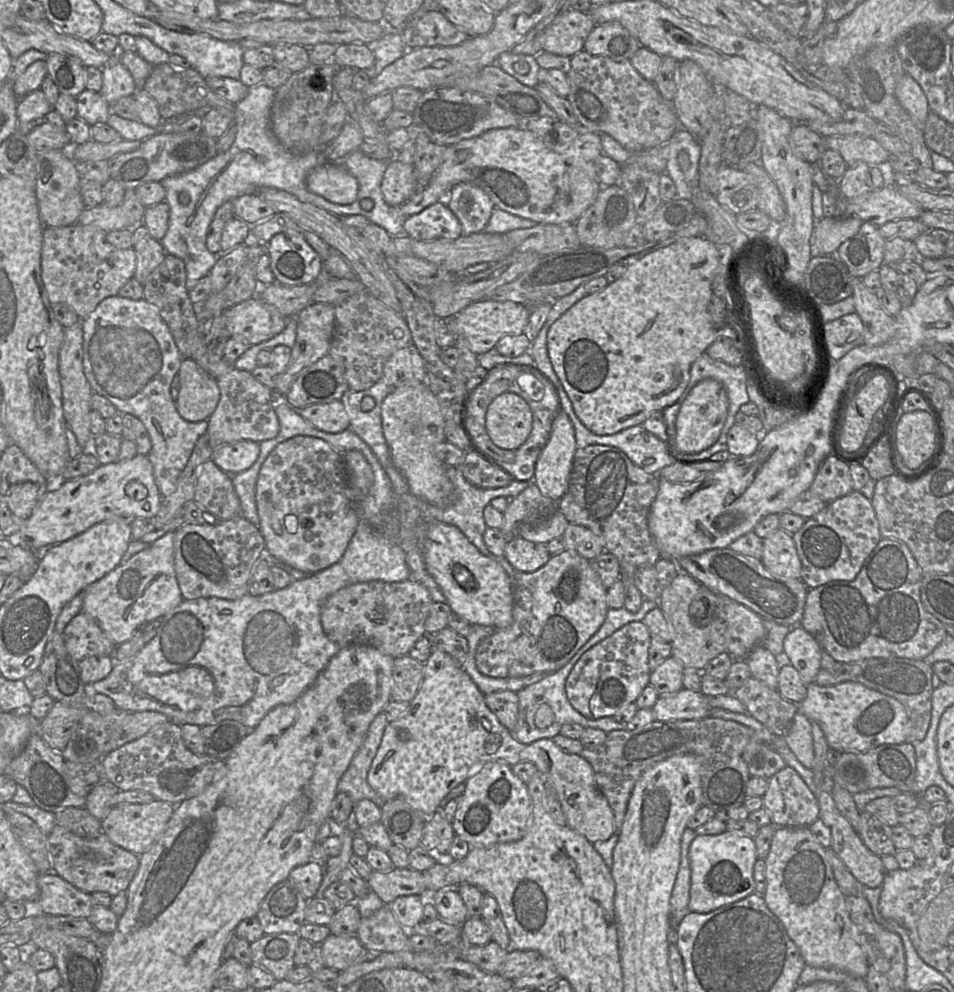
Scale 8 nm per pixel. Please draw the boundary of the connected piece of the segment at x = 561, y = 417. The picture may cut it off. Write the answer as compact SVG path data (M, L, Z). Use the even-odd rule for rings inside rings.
M559 409L549 440L536 461L532 481L544 496L558 501L566 493L577 448L574 426Z

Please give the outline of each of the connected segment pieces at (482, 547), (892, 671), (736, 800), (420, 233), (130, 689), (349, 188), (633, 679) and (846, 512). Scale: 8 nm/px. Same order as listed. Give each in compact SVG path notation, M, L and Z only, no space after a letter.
M447 467L447 473L457 489L457 500L454 504L448 507L432 505L425 500L414 496L410 492L398 494L394 490L394 495L398 498L399 502L403 502L404 508L417 508L421 512L422 520L439 521L458 527L483 555L499 563L500 559L489 551L484 541L484 533L488 528L484 519L484 509L495 497L515 497L519 495L523 490L528 488L531 482L512 480L512 482L505 487L479 488L466 480L458 467Z
M889 657L851 663L836 662L831 668L821 668L813 682L819 686L832 686L848 681L858 682L898 700L903 704L907 714L906 743L913 744L925 738L930 726L933 676L932 666L924 660Z
M709 716L709 717L705 717L705 718L700 718L700 719L690 719L690 720L669 720L669 721L660 721L660 720L654 720L653 722L651 722L650 724L641 727L641 728L637 728L635 730L614 730L611 732L607 733L606 739L605 741L594 748L583 748L583 750L580 752L580 756L583 757L585 760L587 760L590 765L593 768L593 772L594 772L594 778L596 781L596 784L599 788L599 790L602 792L602 794L606 797L613 813L614 813L614 825L615 825L615 831L614 833L619 833L619 830L622 826L624 817L625 817L625 813L627 810L627 804L629 801L629 798L631 796L631 793L633 791L633 788L635 786L635 784L637 783L637 781L639 780L639 778L642 776L642 774L649 769L650 767L652 767L653 765L655 765L656 763L665 760L671 756L674 755L680 755L680 754L694 754L698 757L701 758L701 768L702 768L702 804L704 806L710 807L712 808L714 811L722 811L722 810L730 810L730 809L734 809L734 808L738 808L743 806L744 801L747 798L746 795L746 787L747 787L747 783L750 780L750 778L752 777L752 775L749 772L748 769L748 765L747 762L749 761L749 759L759 753L760 748L761 747L768 747L768 748L773 748L774 746L774 740L777 737L781 737L784 739L785 743L787 744L785 737L783 736L778 736L773 734L767 727L765 727L763 725L763 729L761 730L754 730L748 726L745 726L743 724L740 724L738 722L735 721L731 721L731 720L726 720L723 718L716 718L713 716Z
M444 202L407 217L403 227L408 237L419 241L457 239L463 235L459 220Z
M360 518L339 562L296 580L287 588L260 596L245 595L234 601L216 597L182 601L161 616L156 635L140 651L125 661L116 661L107 677L87 685L91 685L96 693L111 698L117 708L129 712L159 712L178 725L201 727L234 720L254 729L274 707L295 702L342 648L329 640L322 627L321 609L329 596L360 582L402 582L412 578L401 551L382 536L369 522Z
M330 163L316 167L306 178L309 191L339 205L356 201L359 185L354 176L344 169L342 163Z
M642 621L630 622L612 635L586 650L570 671L565 690L570 704L584 717L598 719L613 717L630 703L634 703L642 690L649 685L651 667L649 665L649 646L652 634Z
M854 490L806 519L792 537L802 564L801 580L809 589L831 581L854 580L867 557L882 539L871 500Z

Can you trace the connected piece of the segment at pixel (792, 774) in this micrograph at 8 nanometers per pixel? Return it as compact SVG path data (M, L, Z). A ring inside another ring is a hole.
M786 766L770 777L768 784L762 799L771 823L781 827L809 827L819 819L817 797L793 768Z

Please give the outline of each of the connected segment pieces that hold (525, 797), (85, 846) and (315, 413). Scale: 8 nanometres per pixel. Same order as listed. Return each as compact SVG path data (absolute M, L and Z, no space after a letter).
M491 761L466 780L451 820L455 835L471 847L487 848L522 839L531 822L532 801L525 784L506 763Z
M56 825L48 834L52 872L77 889L92 894L105 892L114 897L125 893L139 867L139 856L112 843L106 835L83 838Z
M341 400L325 404L314 404L297 412L318 430L339 433L349 429L349 416Z

